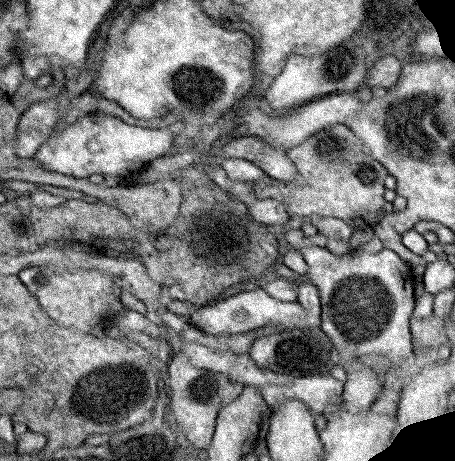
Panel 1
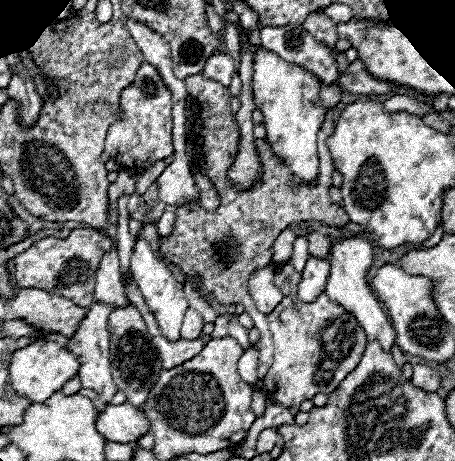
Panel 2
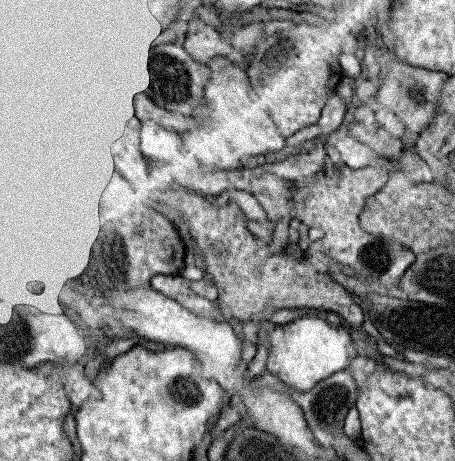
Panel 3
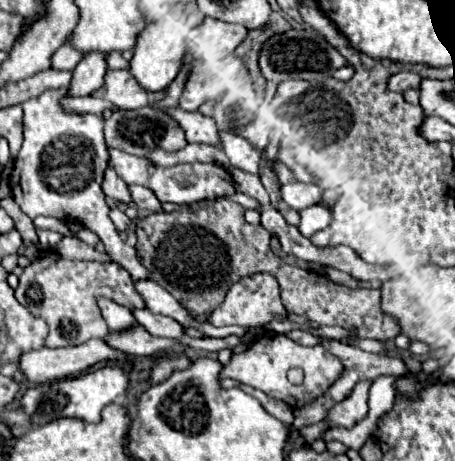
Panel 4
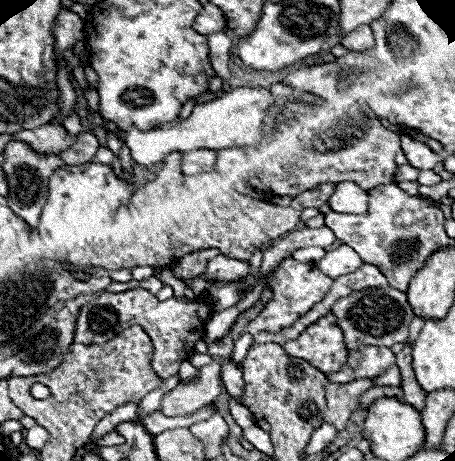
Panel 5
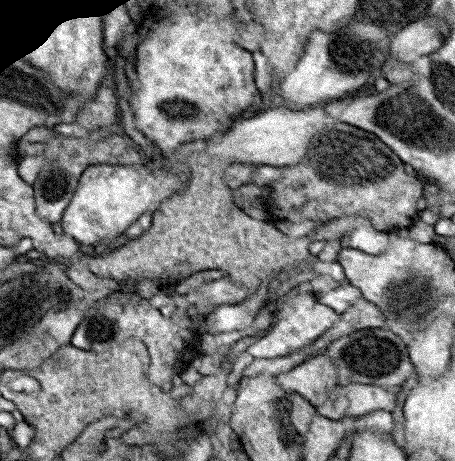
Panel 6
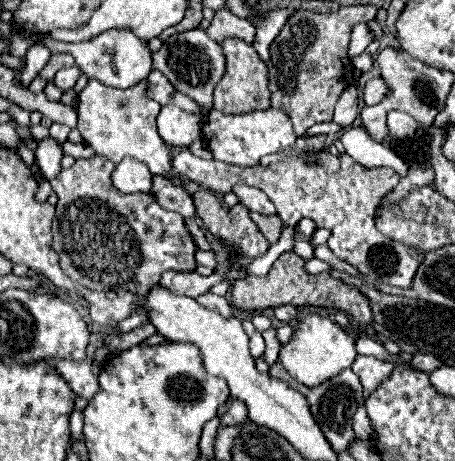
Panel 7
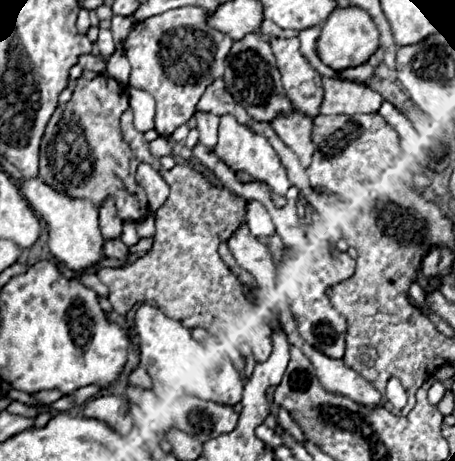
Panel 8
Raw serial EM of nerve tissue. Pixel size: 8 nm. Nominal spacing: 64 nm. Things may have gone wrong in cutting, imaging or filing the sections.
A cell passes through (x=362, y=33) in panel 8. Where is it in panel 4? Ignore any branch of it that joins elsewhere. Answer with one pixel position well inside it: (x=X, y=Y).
(x=159, y=52)

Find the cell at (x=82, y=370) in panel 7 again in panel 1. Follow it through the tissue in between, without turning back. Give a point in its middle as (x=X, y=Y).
(x=219, y=7)

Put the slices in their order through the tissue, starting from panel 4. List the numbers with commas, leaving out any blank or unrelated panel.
4, 1, 2, 8, 6, 5, 3, 7

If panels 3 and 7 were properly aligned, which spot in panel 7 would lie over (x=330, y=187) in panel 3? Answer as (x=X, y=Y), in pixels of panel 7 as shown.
(x=342, y=185)

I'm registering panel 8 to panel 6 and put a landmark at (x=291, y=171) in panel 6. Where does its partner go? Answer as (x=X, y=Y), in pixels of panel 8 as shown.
(x=101, y=210)

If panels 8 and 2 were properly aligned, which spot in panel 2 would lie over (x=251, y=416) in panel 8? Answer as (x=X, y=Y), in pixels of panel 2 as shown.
(x=248, y=33)

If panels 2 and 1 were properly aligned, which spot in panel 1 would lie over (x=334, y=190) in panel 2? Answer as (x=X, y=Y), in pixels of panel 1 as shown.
(x=186, y=120)

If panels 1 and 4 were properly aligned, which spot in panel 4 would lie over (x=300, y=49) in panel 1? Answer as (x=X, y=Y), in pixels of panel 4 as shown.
(x=77, y=431)

